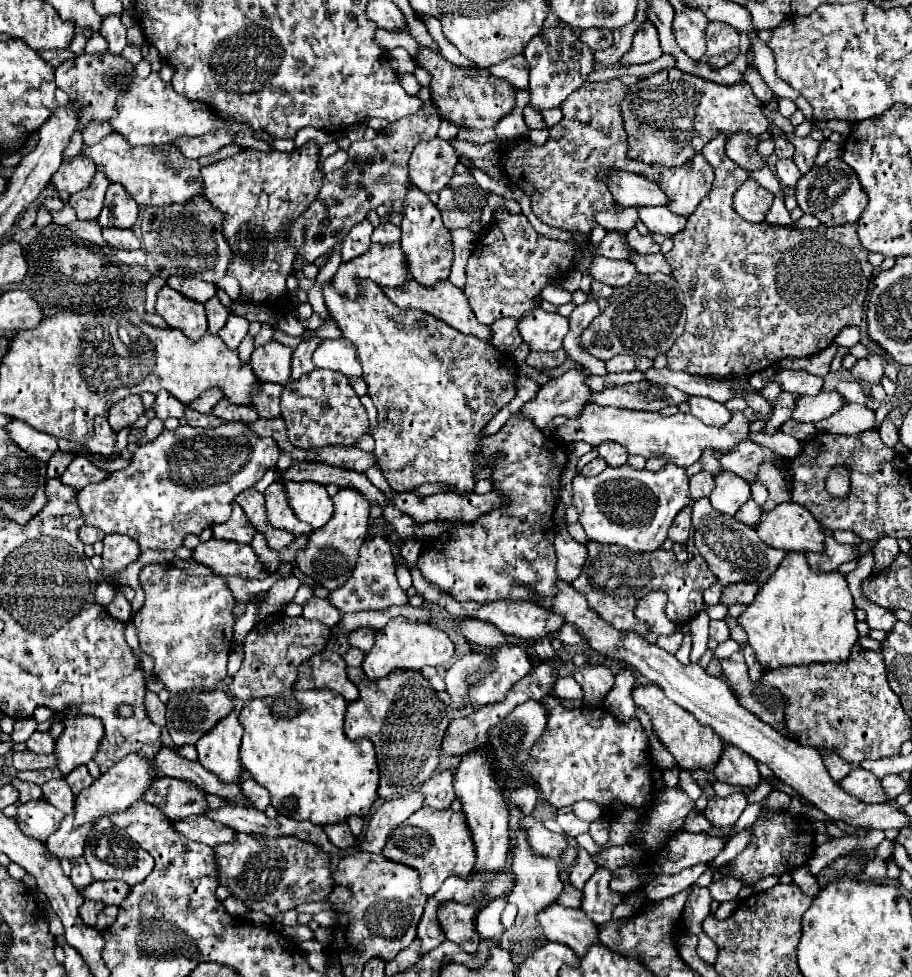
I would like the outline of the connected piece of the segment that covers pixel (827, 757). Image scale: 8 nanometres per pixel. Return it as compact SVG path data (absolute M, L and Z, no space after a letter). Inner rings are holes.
M820 749L820 755L822 755L822 759L824 759L824 765L826 765L830 777L832 777L836 783L840 783L842 777L846 777L852 769L858 767L858 765L854 765L854 763L844 761L844 759L842 759L836 751L832 751L832 749Z

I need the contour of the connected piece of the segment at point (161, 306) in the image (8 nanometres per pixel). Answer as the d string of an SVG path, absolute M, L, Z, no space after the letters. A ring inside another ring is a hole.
M168 285L158 291L156 313L164 317L168 327L184 331L188 339L200 339L208 331L204 305L188 301L188 297L180 297Z

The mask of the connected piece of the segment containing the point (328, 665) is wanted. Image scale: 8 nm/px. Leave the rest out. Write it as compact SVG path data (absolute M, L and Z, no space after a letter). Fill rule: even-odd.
M330 649L316 653L304 661L304 665L300 665L294 689L332 689L340 693L348 703L358 699L358 689L346 675L344 659Z

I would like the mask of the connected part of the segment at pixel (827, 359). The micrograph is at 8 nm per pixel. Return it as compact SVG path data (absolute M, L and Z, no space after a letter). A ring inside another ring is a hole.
M832 342L826 349L816 355L804 358L782 359L776 366L783 370L804 369L813 375L824 377L830 371L830 363L836 354L837 348L836 343Z

